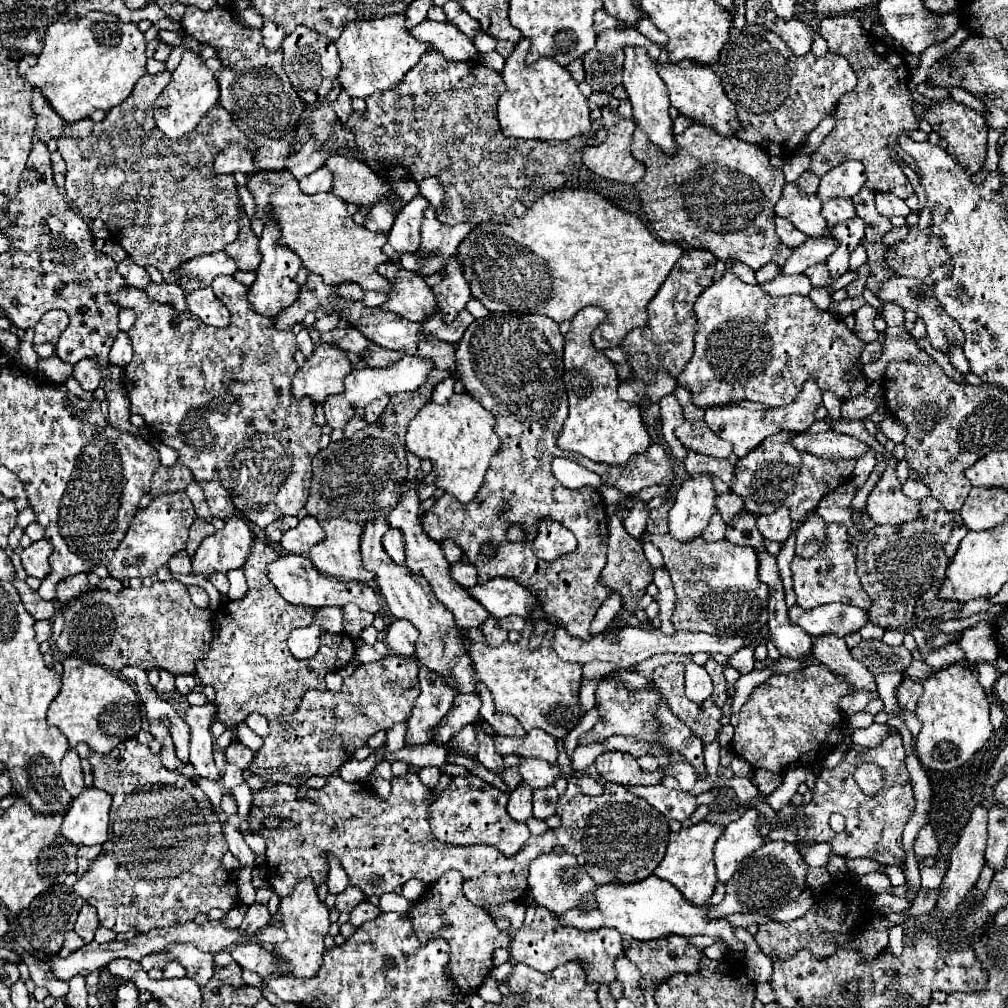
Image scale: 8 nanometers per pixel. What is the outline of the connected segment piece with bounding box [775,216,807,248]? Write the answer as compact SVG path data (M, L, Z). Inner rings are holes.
M777 216L777 218L775 218L775 226L777 226L777 228L775 228L775 230L777 230L777 236L779 236L781 242L783 242L785 246L789 246L789 248L801 246L801 244L807 240L807 236L805 236L803 232L799 232L797 228L793 228L787 218Z

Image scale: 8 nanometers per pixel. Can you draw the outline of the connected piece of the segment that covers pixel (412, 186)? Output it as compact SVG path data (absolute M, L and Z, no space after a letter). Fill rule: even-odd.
M405 180L394 183L397 194L405 201L411 201L417 194L420 194L415 182Z

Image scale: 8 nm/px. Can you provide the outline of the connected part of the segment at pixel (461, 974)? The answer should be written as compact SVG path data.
M457 870L445 872L437 882L433 882L427 892L421 896L421 902L411 910L411 920L417 936L425 942L429 938L445 938L451 946L449 974L453 974L457 986L465 994L473 994L483 978L493 968L493 950L507 948L511 936L499 930L485 908L471 904L463 894L463 878Z

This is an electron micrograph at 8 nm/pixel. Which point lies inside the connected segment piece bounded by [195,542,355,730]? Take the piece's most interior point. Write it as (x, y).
(249, 665)

